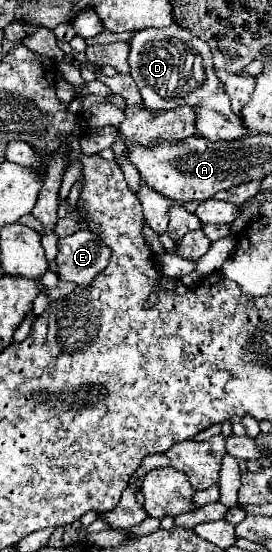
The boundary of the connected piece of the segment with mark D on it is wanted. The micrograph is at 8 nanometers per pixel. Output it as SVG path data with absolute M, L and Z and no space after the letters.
M170 24L168 28L146 28L130 40L130 76L136 80L146 110L174 110L178 106L196 106L198 134L212 142L232 142L248 134L240 118L230 110L230 100L214 74L212 54L204 40L192 36L186 28Z

